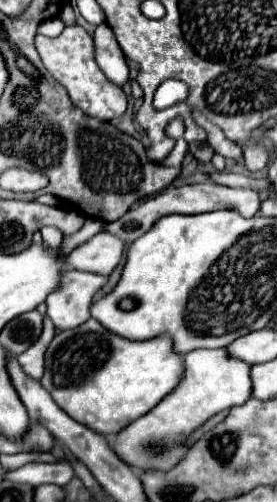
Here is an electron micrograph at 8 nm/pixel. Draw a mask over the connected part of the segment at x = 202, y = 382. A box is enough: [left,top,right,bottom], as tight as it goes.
[112,349,252,469]

